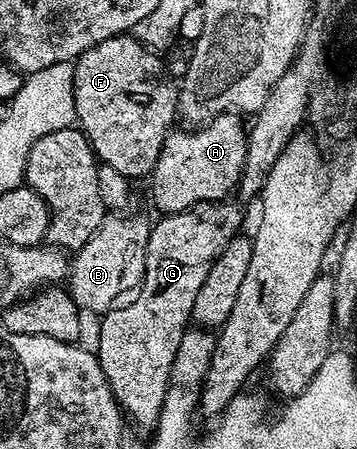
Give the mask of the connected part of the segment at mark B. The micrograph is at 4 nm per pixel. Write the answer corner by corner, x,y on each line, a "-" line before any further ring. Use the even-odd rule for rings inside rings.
127,215
104,216
101,227
91,236
89,243
74,250
70,258
69,292
84,314
106,314
116,302
138,290
139,282
143,280
152,222
143,217
123,216

